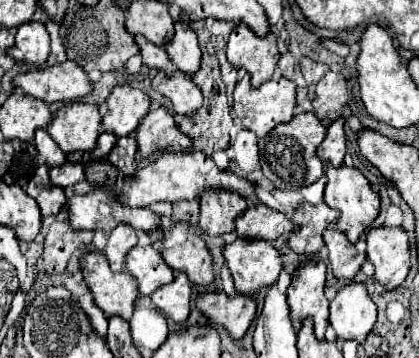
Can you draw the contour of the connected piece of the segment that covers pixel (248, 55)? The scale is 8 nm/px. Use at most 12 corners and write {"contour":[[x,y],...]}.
{"contour":[[237,24],[227,58],[261,86],[277,68],[277,36]]}

